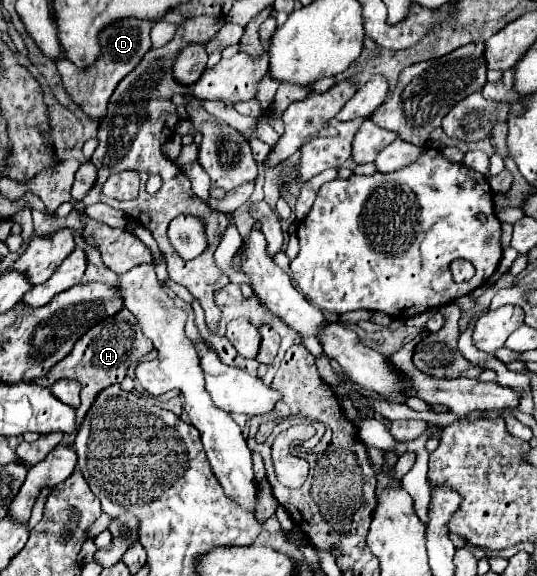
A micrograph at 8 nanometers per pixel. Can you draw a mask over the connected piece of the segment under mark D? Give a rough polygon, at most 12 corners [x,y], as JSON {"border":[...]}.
{"border":[[151,21],[101,31],[87,71],[57,61],[65,91],[89,119],[105,117],[117,83],[149,51]]}

